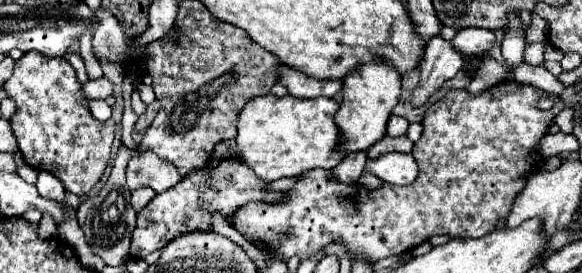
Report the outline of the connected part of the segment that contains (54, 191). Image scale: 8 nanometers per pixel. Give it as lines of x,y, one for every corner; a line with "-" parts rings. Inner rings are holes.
40,172
38,174
38,182
36,182
36,188
38,188
38,194
42,194
42,198
48,198
52,202
64,202
64,206
70,206
64,198
66,190
64,186
60,184
60,180
56,180
54,174
48,174
48,172

